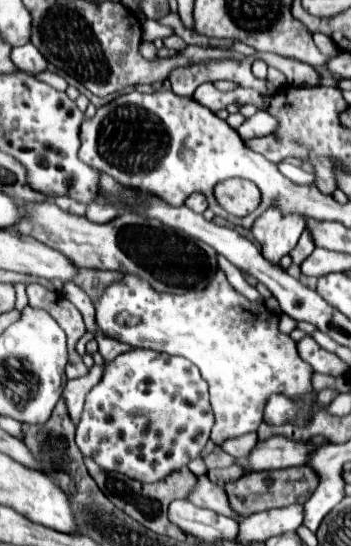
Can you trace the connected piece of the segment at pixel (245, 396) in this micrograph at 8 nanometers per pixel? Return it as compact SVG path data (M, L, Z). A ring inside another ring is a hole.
M218 271L214 283L206 291L188 291L186 295L158 293L148 283L134 275L124 275L120 283L114 283L106 293L94 303L98 327L112 339L128 343L132 347L154 349L168 355L182 355L190 359L210 385L210 403L216 415L212 429L238 429L228 437L238 437L254 433L262 423L262 413L266 399L272 393L284 393L288 397L302 397L312 391L310 377L312 367L304 363L296 351L296 343L278 331L281 312L274 312L266 305L266 299L252 302L244 295L236 293L226 281L224 273Z

